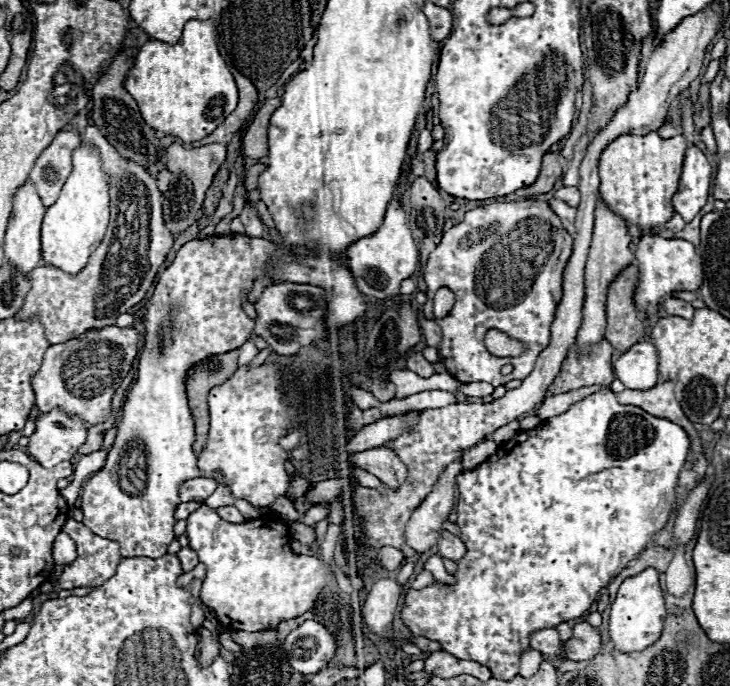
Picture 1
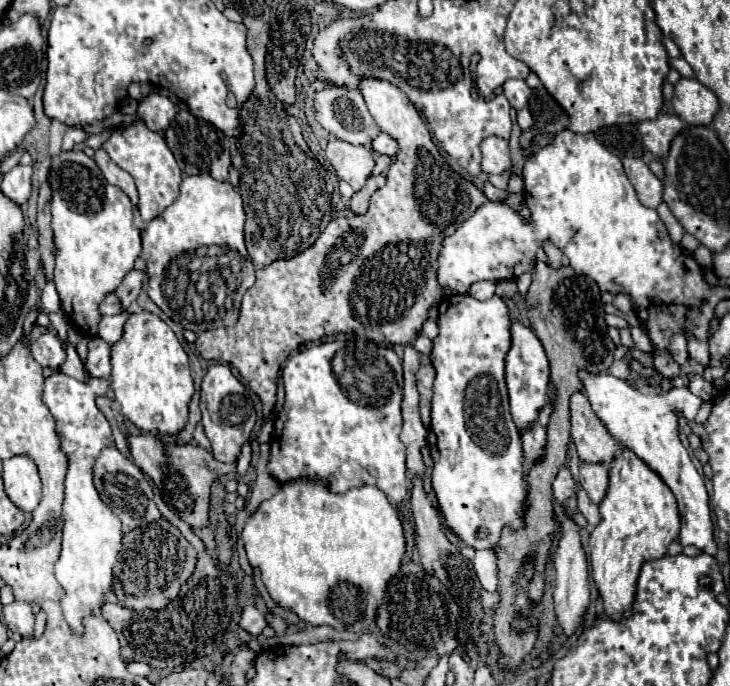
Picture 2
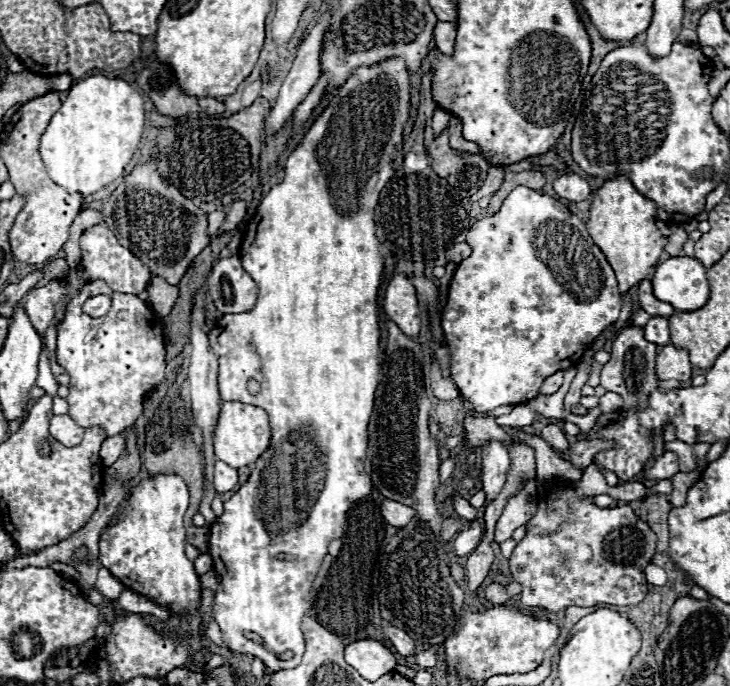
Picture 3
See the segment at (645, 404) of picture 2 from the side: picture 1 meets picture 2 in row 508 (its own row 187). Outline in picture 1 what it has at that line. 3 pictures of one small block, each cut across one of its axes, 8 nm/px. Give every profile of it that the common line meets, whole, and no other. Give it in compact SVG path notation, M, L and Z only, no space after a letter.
M690 146L684 156L684 170L678 192L672 198L674 210L690 222L708 200L712 180L712 166L698 146Z

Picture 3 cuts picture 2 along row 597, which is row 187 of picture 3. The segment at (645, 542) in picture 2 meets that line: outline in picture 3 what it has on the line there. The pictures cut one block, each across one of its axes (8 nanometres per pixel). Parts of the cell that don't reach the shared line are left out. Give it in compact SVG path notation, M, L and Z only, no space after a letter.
M618 176L602 184L602 188L594 194L590 220L586 226L592 240L600 246L610 266L614 268L620 292L628 292L632 286L644 280L664 250L664 236L656 228L656 204L644 198L626 176Z

